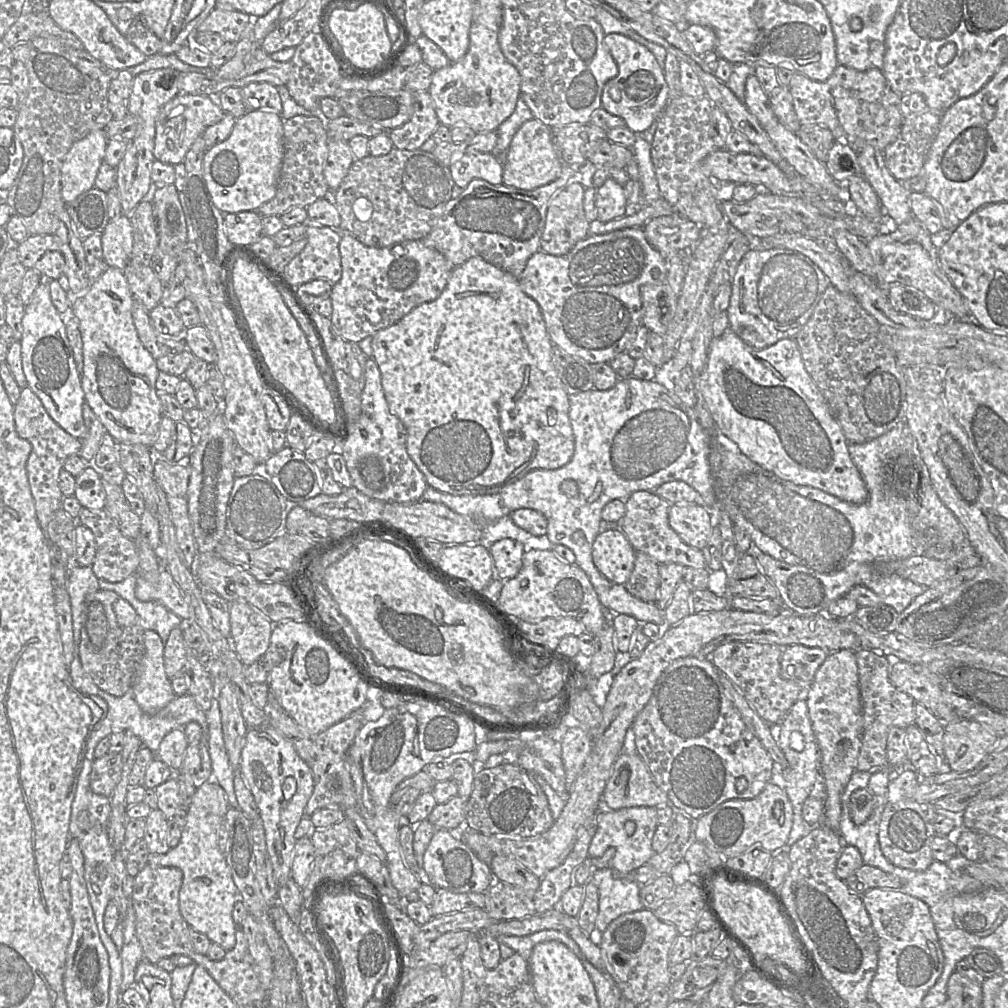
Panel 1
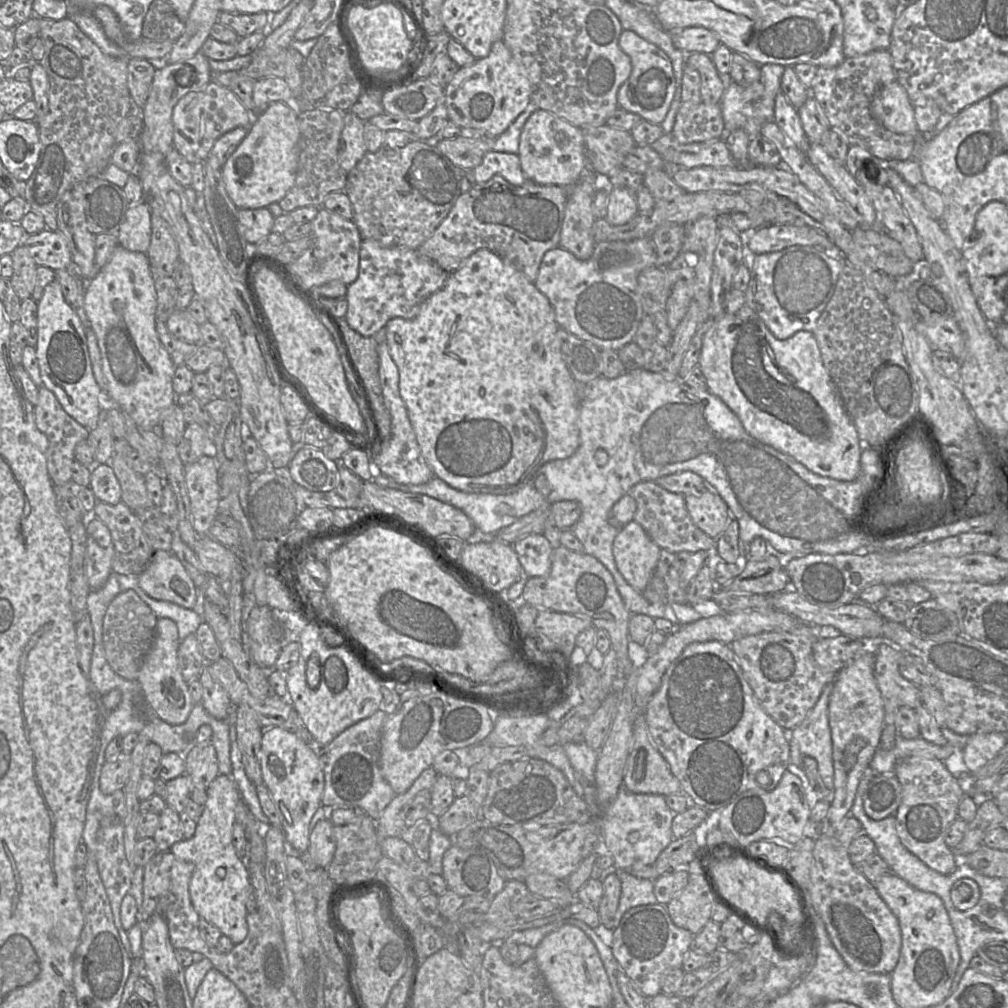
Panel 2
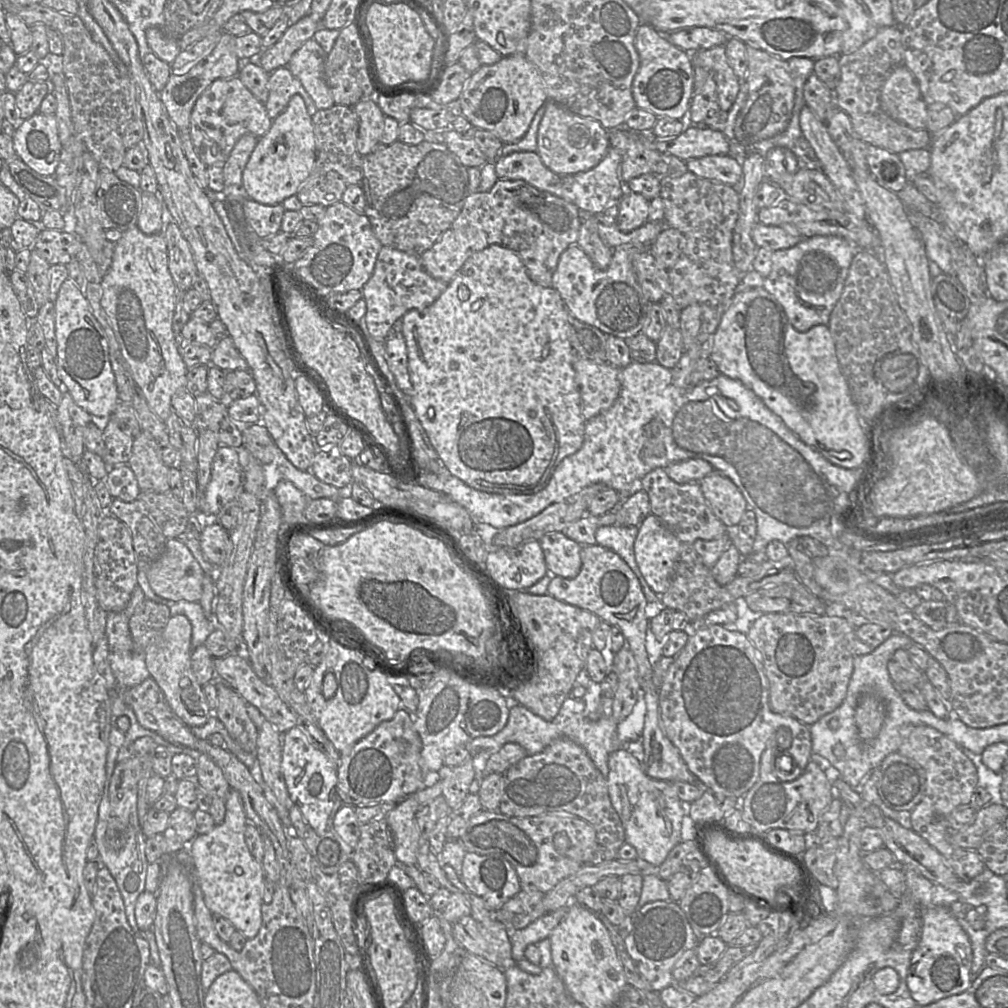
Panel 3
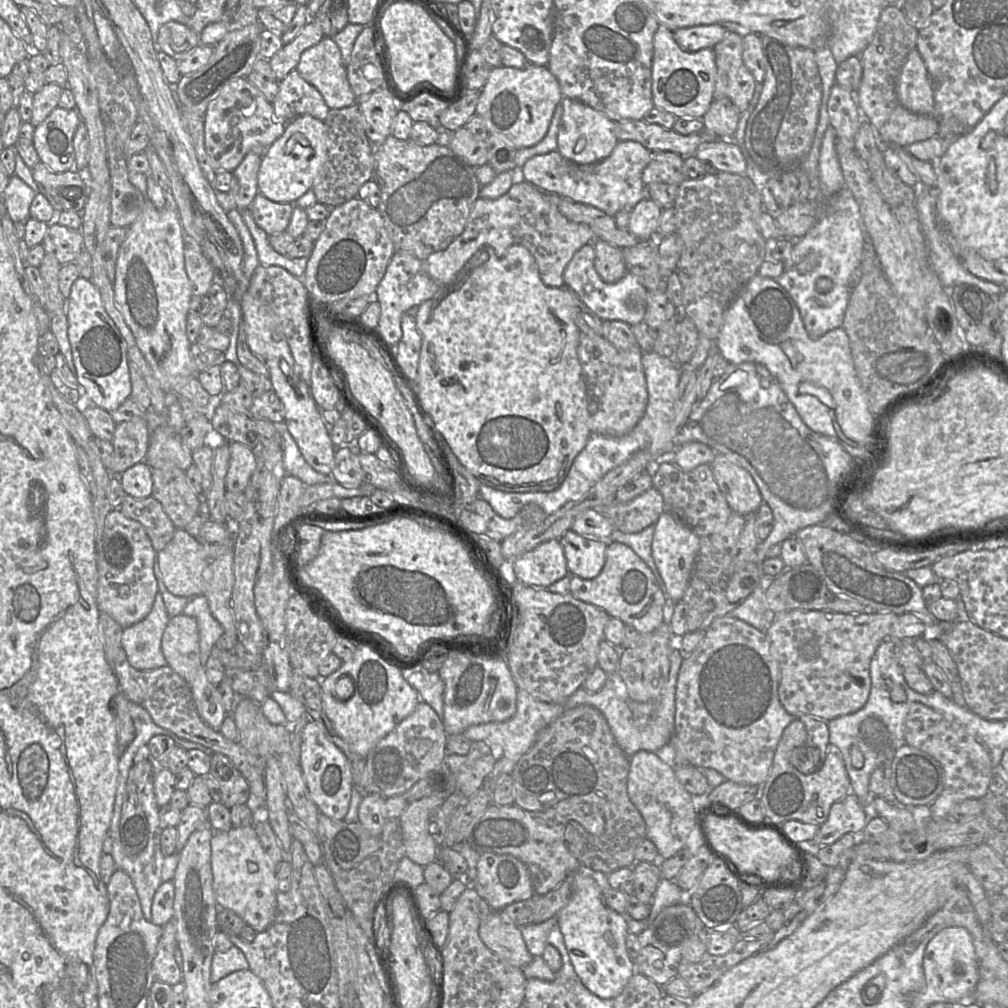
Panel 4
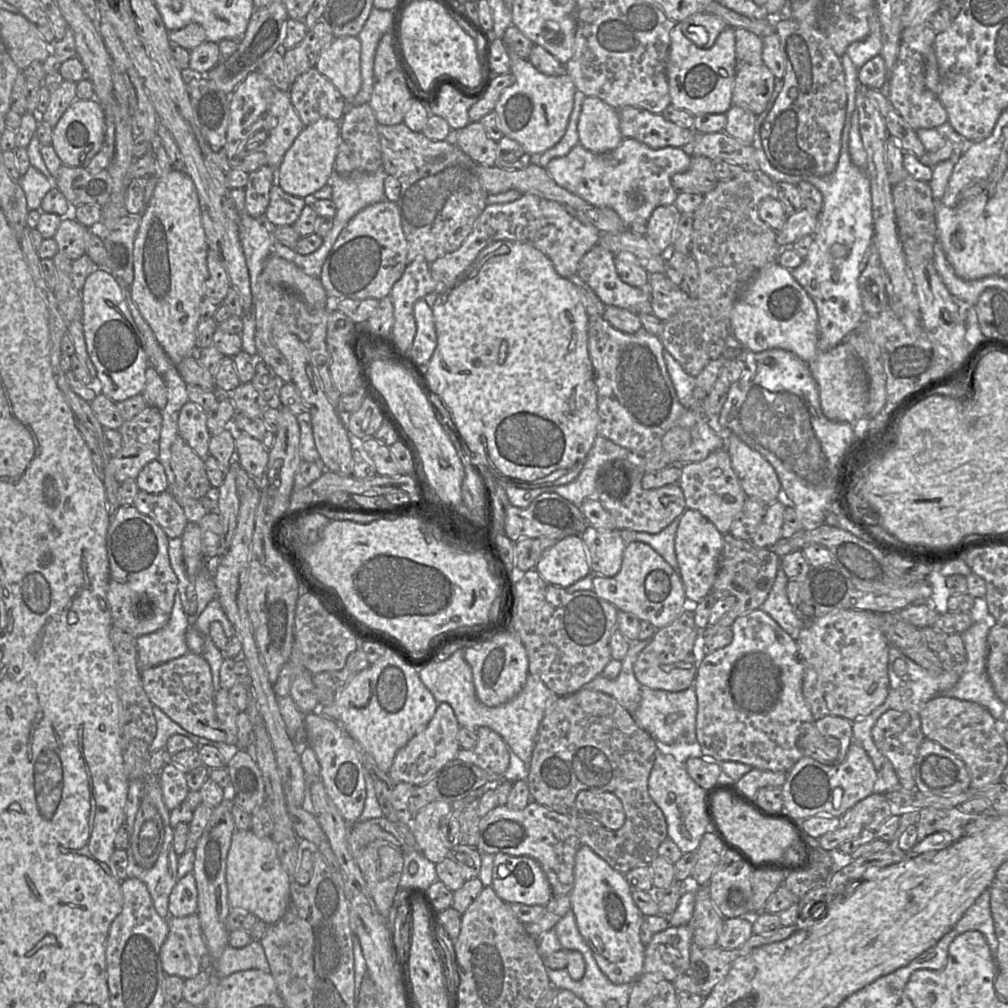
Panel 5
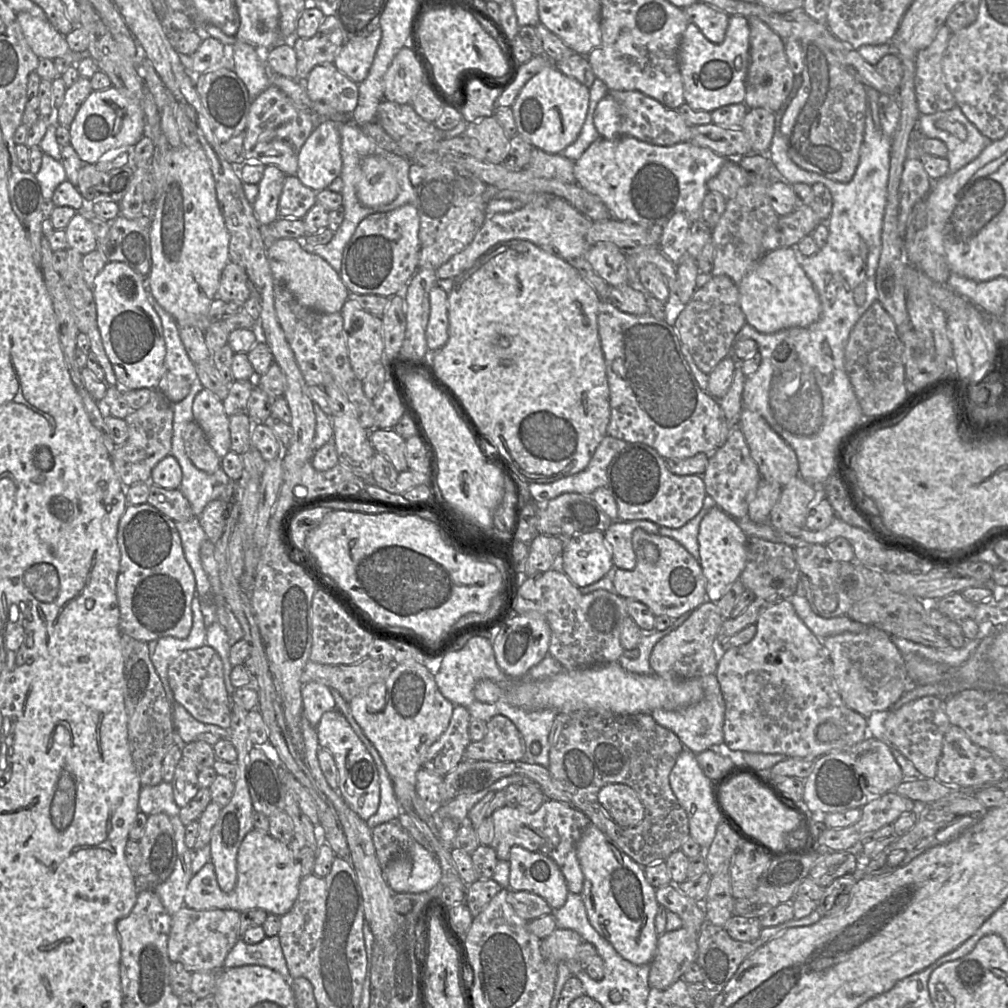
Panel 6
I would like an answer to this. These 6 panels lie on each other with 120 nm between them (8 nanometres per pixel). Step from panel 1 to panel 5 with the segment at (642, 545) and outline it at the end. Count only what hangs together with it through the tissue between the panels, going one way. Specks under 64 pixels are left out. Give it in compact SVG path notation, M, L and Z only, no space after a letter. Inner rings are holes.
M722 448L701 461L681 466L682 473L677 483L683 492L686 508L700 512L722 534L727 534L748 498L732 468L728 451Z

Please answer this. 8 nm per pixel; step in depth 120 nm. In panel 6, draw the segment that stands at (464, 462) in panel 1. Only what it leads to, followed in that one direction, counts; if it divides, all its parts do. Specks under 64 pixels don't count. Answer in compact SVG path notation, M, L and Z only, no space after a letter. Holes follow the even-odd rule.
M512 239L502 242L495 250L484 253L470 269L454 279L448 295L448 339L441 349L431 354L430 361L436 374L456 393L489 441L493 457L501 460L522 481L550 483L582 471L607 435L611 414L610 389L598 332L599 305L597 292L583 280L571 263L527 240Z

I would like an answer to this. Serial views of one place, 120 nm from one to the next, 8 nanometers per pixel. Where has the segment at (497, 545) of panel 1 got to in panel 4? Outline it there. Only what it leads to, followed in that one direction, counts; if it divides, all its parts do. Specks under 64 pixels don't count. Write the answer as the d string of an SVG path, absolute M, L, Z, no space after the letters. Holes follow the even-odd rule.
M569 530L559 539L570 575L581 579L593 579L599 575L604 564L609 543L585 538Z

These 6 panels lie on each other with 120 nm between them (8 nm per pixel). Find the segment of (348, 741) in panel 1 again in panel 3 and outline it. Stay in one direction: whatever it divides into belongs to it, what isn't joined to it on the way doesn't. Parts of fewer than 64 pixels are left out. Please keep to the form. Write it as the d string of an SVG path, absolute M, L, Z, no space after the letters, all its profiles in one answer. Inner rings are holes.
M399 709L395 715L380 723L372 732L360 739L347 754L341 754L337 765L337 794L345 805L367 806L380 802L400 801L424 788L424 772L419 765L422 742L415 730L414 713Z

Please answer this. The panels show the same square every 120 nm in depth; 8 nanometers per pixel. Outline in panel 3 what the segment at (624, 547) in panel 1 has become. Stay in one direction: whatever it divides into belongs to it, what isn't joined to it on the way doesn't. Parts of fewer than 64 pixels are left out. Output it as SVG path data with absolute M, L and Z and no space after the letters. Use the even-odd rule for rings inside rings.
M648 515L639 524L635 561L641 577L656 594L668 590L682 545L654 515Z

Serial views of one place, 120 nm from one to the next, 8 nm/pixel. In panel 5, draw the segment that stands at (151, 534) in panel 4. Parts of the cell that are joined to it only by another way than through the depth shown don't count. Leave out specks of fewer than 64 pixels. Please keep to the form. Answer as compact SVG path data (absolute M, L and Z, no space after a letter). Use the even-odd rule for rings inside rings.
M140 490L132 505L153 519L169 539L180 537L189 523L183 506L169 491L150 494Z

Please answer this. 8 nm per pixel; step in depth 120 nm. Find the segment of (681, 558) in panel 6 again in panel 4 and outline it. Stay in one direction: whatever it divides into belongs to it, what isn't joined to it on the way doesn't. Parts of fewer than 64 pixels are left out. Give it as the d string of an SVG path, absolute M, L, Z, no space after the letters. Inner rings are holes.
M610 542L606 548L605 564L593 579L572 576L569 594L585 603L603 609L612 618L634 627L641 635L653 632L663 624L666 592L647 564L628 546Z

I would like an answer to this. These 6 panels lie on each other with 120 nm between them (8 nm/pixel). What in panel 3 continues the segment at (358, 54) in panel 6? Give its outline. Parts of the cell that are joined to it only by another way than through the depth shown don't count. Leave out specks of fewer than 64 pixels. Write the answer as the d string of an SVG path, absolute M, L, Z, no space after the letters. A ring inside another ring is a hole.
M314 39L306 41L291 57L286 67L300 80L318 110L335 105L324 77L327 52Z

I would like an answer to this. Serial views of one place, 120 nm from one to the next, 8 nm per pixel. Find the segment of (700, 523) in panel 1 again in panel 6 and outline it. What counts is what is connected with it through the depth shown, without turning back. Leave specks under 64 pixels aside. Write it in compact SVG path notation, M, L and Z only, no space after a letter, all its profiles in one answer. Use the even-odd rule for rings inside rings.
M742 410L738 427L762 479L778 482L784 487L799 476L795 451L761 415Z

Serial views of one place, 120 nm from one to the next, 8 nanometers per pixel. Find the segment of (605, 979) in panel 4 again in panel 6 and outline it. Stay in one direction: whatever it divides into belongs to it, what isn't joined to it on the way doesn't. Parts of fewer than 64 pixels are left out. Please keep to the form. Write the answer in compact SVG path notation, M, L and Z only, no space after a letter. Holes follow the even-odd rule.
M590 823L577 843L577 858L584 878L580 894L591 926L624 959L636 965L651 962L659 936L655 917L663 908L656 900L656 888L645 877L645 867L620 852Z

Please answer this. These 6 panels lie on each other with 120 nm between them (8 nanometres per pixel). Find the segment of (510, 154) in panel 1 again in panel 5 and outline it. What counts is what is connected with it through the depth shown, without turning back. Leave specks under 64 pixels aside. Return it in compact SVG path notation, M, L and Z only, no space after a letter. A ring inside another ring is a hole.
M597 97L584 98L577 132L578 144L593 153L612 151L624 139L619 128L619 110Z

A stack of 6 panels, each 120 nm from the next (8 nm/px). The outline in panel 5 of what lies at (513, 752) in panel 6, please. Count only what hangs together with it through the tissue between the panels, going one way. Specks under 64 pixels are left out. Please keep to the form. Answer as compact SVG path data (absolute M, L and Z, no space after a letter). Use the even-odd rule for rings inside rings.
M488 727L478 728L477 736L476 746L472 749L460 749L455 759L475 764L489 774L504 775L511 756L506 742Z

